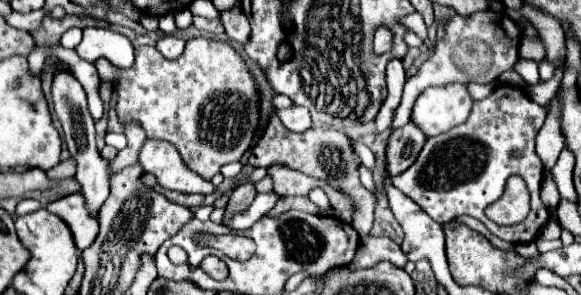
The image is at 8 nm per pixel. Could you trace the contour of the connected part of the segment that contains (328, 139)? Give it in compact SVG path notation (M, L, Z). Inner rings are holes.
M273 115L267 129L265 129L265 133L263 133L263 137L259 139L259 143L251 151L249 165L253 165L253 167L271 167L275 163L285 163L287 167L297 169L305 175L325 179L335 189L347 193L357 205L357 211L353 215L353 229L361 237L369 235L371 225L373 225L375 195L371 191L363 189L363 185L359 181L359 173L357 173L359 161L355 159L353 149L351 149L351 141L345 133L341 133L337 129L317 129L317 127L313 127L305 133L293 133L293 131L285 129L285 125L281 125L277 115Z

